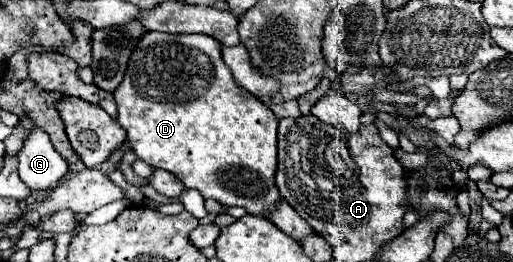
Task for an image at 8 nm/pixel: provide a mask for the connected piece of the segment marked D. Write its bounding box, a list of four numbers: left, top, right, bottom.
[113,32,281,216]

